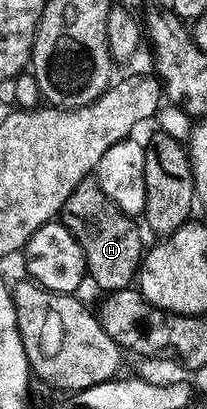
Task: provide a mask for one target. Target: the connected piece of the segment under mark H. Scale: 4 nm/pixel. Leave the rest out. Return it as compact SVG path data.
M89 175L85 181L78 183L70 199L66 199L60 208L58 220L70 230L74 239L78 239L88 264L87 276L98 288L103 291L126 289L137 280L146 252L146 244L140 238L141 226L133 218L127 217L110 199L106 199L95 176Z

